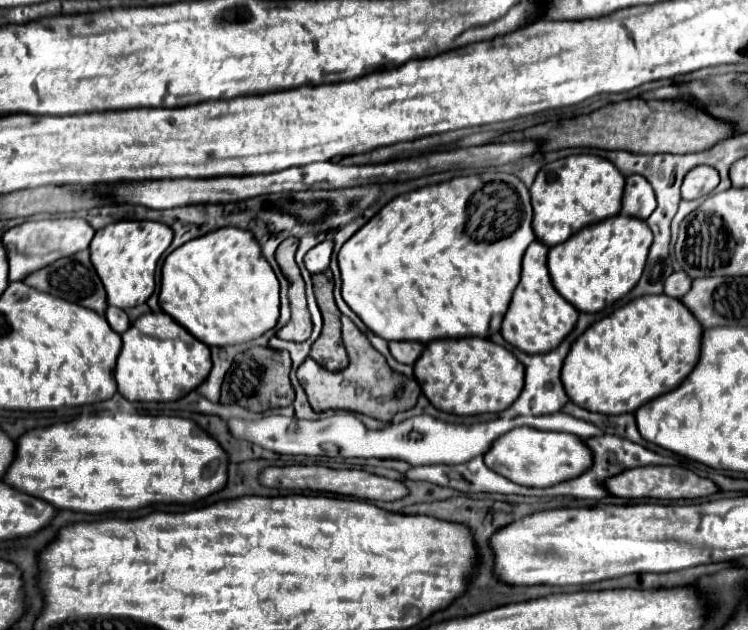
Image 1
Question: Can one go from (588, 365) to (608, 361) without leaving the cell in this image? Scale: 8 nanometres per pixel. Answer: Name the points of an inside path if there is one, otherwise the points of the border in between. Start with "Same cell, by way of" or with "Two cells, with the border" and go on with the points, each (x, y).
Same cell, by way of (598, 361)

